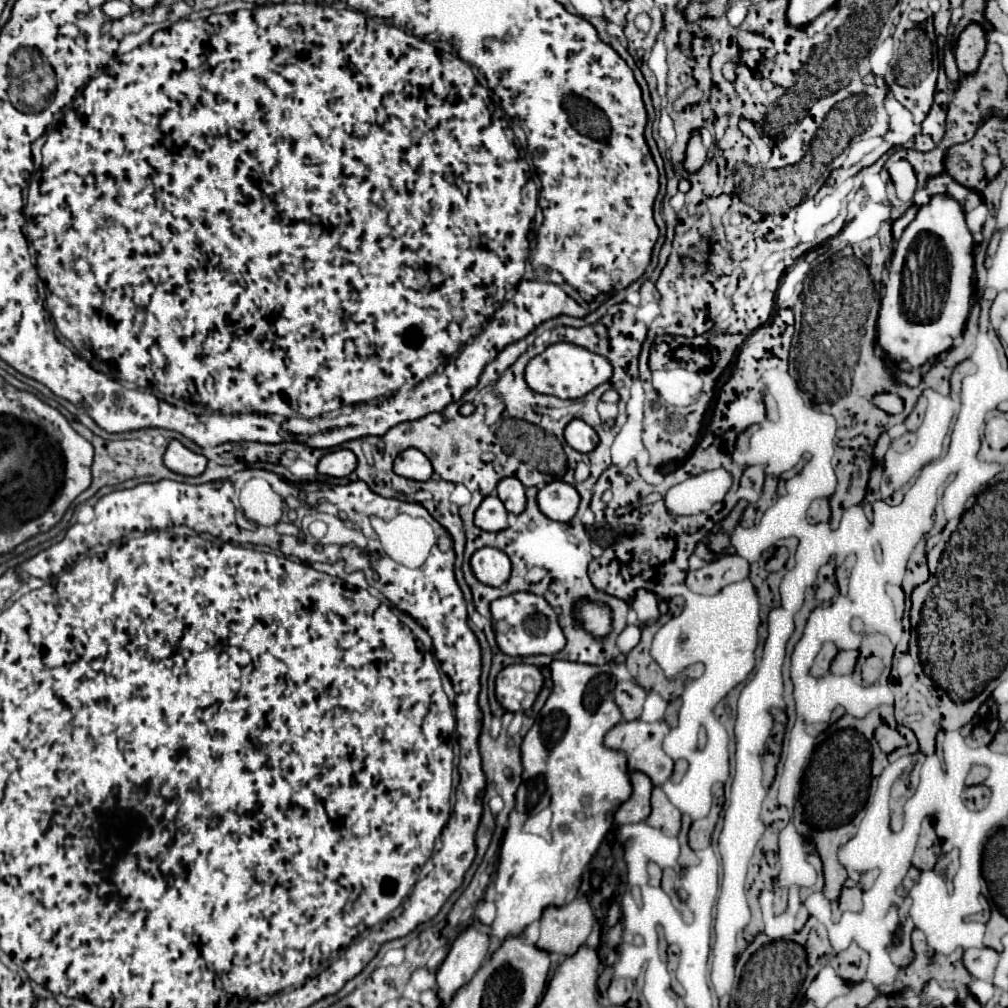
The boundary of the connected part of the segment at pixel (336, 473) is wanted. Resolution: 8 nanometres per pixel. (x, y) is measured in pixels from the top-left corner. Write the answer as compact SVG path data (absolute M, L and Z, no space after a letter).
M339 449L339 451L331 451L323 455L317 465L317 471L323 475L331 475L331 477L345 477L355 467L357 467L357 457L353 455L353 451Z

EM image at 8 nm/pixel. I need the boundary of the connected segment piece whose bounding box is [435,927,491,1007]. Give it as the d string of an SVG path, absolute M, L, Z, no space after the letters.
M467 927L451 945L449 955L435 973L437 979L437 997L443 1007L449 1005L451 997L471 981L489 955L489 935L477 933L473 927Z

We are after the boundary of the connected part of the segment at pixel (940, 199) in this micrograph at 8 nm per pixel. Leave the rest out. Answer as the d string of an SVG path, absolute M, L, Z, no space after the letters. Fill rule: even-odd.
M947 193L931 195L927 205L921 205L917 217L905 227L895 253L891 257L889 281L881 299L877 321L877 343L893 359L907 359L913 367L951 349L953 341L963 333L969 315L969 297L973 293L973 237L967 229L961 205Z

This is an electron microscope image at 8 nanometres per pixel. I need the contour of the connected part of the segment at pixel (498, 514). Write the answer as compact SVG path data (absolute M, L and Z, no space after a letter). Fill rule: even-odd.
M489 495L475 511L475 525L483 531L503 531L507 527L507 511L499 497Z

